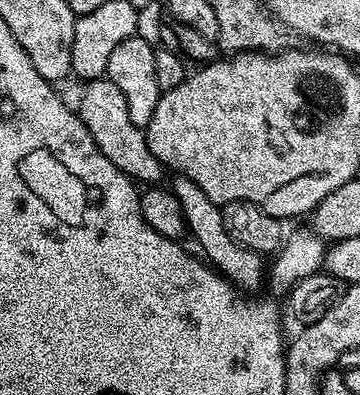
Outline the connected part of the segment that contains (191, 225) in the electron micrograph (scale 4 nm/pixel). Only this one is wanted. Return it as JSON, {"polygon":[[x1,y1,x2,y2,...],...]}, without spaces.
{"polygon":[[175,174,173,178,172,190,184,209,187,232,191,236,194,234,194,239,198,242,199,247,197,250,204,256,205,262,225,275,235,287,243,292,257,292,254,290,264,283,268,275,267,264,262,264,265,263,263,256,258,255,252,249,244,249,244,245,236,245,236,241,232,241,232,237,228,237,228,229,224,229,222,207,212,202,205,195,204,189,200,189,200,185,196,185,196,181,180,174]]}

